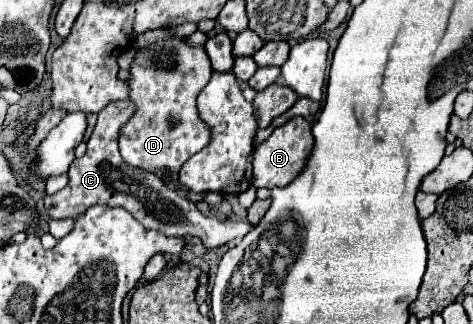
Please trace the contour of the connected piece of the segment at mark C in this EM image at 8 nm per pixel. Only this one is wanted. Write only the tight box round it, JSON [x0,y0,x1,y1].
[44,100,252,248]

